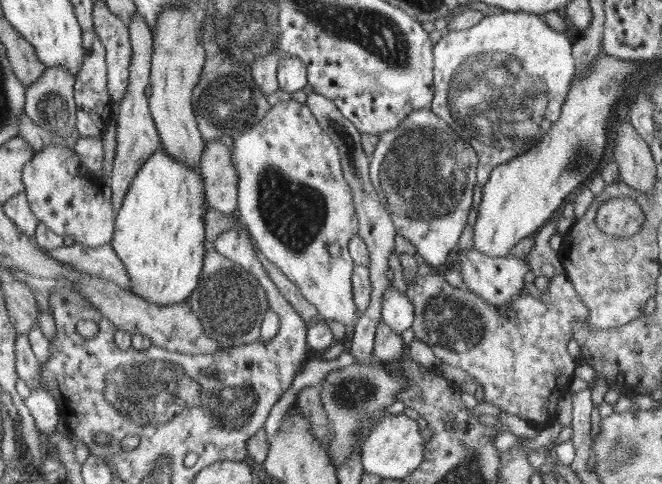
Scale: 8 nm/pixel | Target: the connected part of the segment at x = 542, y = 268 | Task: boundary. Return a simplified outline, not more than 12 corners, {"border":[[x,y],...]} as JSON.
{"border":[[563,214],[535,236],[528,263],[536,277],[550,279],[564,272],[549,240]]}

